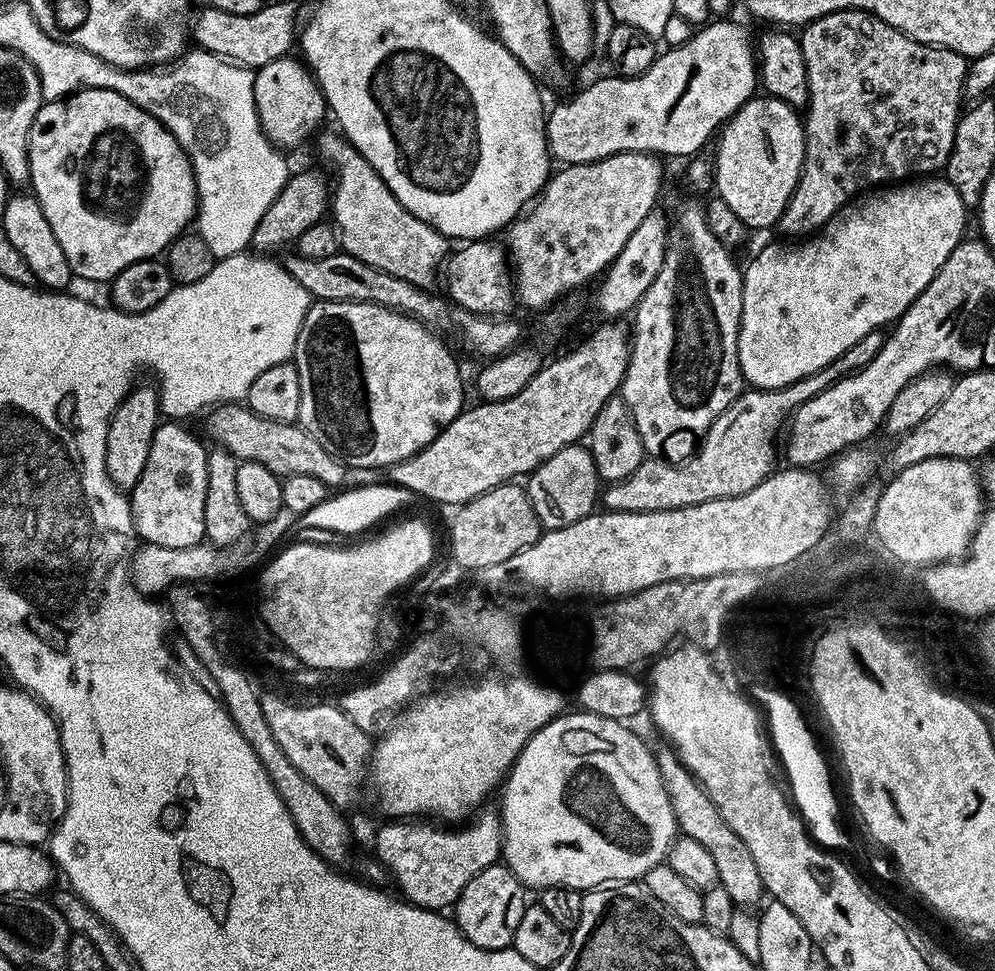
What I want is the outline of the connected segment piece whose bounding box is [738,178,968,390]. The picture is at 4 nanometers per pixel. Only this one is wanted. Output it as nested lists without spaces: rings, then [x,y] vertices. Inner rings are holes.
[[[920,178],[915,182],[905,183],[903,186],[892,186],[887,190],[877,191],[875,194],[865,195],[859,203],[849,207],[843,215],[833,220],[819,234],[813,235],[803,242],[793,243],[796,244],[793,248],[788,244],[766,245],[749,262],[748,268],[746,264],[742,272],[744,285],[742,286],[742,314],[738,330],[738,362],[745,381],[753,389],[763,390],[765,388],[785,388],[796,380],[815,377],[815,372],[830,367],[843,352],[850,351],[859,340],[866,339],[875,328],[880,328],[883,324],[888,323],[891,325],[899,320],[900,316],[930,286],[941,266],[950,258],[950,254],[959,246],[960,241],[965,239],[964,227],[968,224],[968,212],[964,209],[964,204],[966,204],[965,197],[960,195],[960,191],[947,178]]]

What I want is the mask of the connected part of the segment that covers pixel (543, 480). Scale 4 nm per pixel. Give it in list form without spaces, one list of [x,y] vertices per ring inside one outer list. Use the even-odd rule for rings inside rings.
[[[583,443],[567,444],[548,460],[543,460],[527,477],[528,497],[538,514],[540,527],[544,530],[570,526],[586,518],[597,507],[598,477],[594,458]]]

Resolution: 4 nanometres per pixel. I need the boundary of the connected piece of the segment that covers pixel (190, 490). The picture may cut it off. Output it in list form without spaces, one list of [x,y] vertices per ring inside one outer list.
[[[167,422],[156,425],[142,478],[130,489],[132,523],[141,541],[167,548],[190,548],[205,539],[208,453],[203,442],[182,425]]]

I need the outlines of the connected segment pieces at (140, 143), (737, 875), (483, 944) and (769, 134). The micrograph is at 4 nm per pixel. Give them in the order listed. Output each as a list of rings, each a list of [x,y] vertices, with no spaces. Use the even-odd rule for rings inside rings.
[[[81,88],[80,91],[64,97],[63,100],[49,100],[40,105],[34,118],[34,126],[28,143],[28,165],[30,166],[30,188],[36,201],[42,206],[42,214],[46,214],[46,222],[50,222],[50,230],[54,230],[54,238],[58,238],[58,246],[62,246],[66,254],[66,262],[70,262],[73,277],[84,280],[104,280],[111,282],[126,266],[139,260],[150,260],[159,257],[171,245],[177,236],[185,231],[188,223],[193,223],[198,212],[196,199],[196,175],[192,173],[192,163],[182,150],[182,146],[161,126],[146,110],[134,106],[122,94],[105,88]]]
[[[657,751],[655,757],[676,815],[677,829],[683,835],[694,838],[694,842],[699,842],[710,853],[710,858],[714,858],[714,866],[718,866],[718,882],[726,890],[726,894],[730,894],[737,909],[755,909],[765,899],[766,893],[758,874],[758,866],[754,866],[754,858],[750,855],[750,850],[746,850],[746,842],[742,842],[742,838],[738,838],[738,834],[734,834],[734,830],[726,826],[726,818],[718,814],[718,806],[710,802],[706,790],[692,777],[691,770],[678,759],[675,752]]]
[[[500,862],[491,864],[462,890],[454,905],[454,923],[474,946],[491,952],[509,947],[514,938],[514,930],[518,930],[518,922],[522,922],[526,907],[524,892],[525,885],[507,866]]]
[[[767,94],[757,95],[748,101],[734,113],[732,117],[723,125],[722,131],[719,133],[718,141],[720,145],[716,148],[716,156],[714,155],[714,192],[719,199],[726,202],[726,206],[730,206],[730,210],[734,210],[734,214],[738,214],[738,218],[742,218],[742,222],[748,225],[749,229],[768,228],[779,225],[780,216],[786,210],[786,206],[790,202],[790,198],[796,189],[796,183],[800,180],[800,174],[804,170],[804,121],[801,113],[797,109],[791,108],[785,100],[777,100],[775,96]]]

